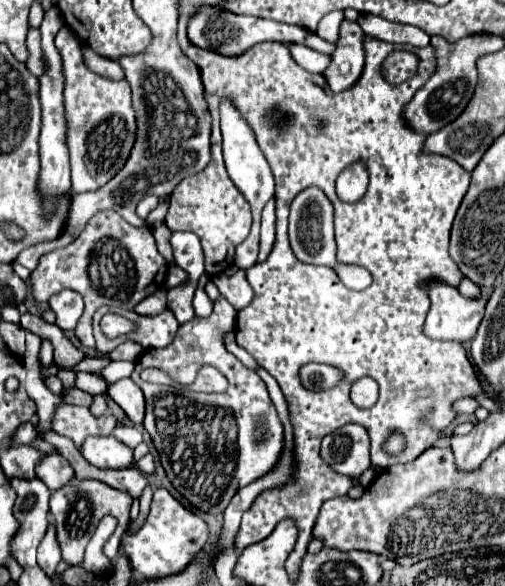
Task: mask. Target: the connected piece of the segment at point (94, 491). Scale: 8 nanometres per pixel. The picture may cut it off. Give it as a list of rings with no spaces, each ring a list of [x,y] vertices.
[[[73,479],[73,483],[67,483],[65,487],[53,491],[51,495],[51,515],[55,521],[55,529],[57,529],[57,541],[63,553],[63,561],[69,567],[77,567],[83,561],[85,555],[85,547],[91,539],[91,533],[95,533],[97,523],[105,517],[105,515],[113,515],[117,517],[117,529],[115,529],[115,553],[119,551],[119,543],[123,533],[129,527],[129,509],[131,509],[133,499],[129,497],[129,493],[117,491],[101,481],[79,481]]]

